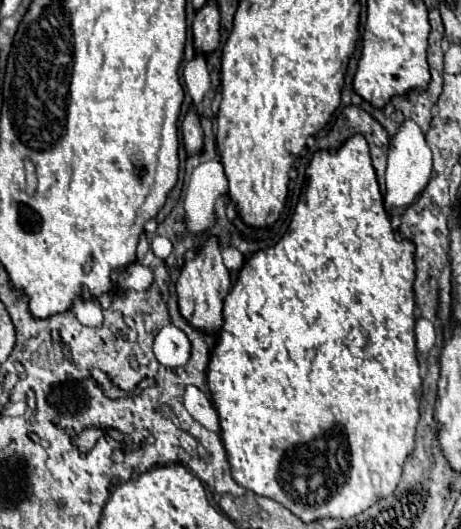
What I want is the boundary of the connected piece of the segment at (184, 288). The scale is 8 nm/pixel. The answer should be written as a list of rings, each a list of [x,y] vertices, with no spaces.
[[[209,238],[191,260],[185,260],[179,280],[177,280],[177,296],[179,296],[179,310],[187,322],[195,328],[213,334],[215,328],[223,326],[223,300],[231,290],[231,274],[223,264],[221,248],[217,238]]]

